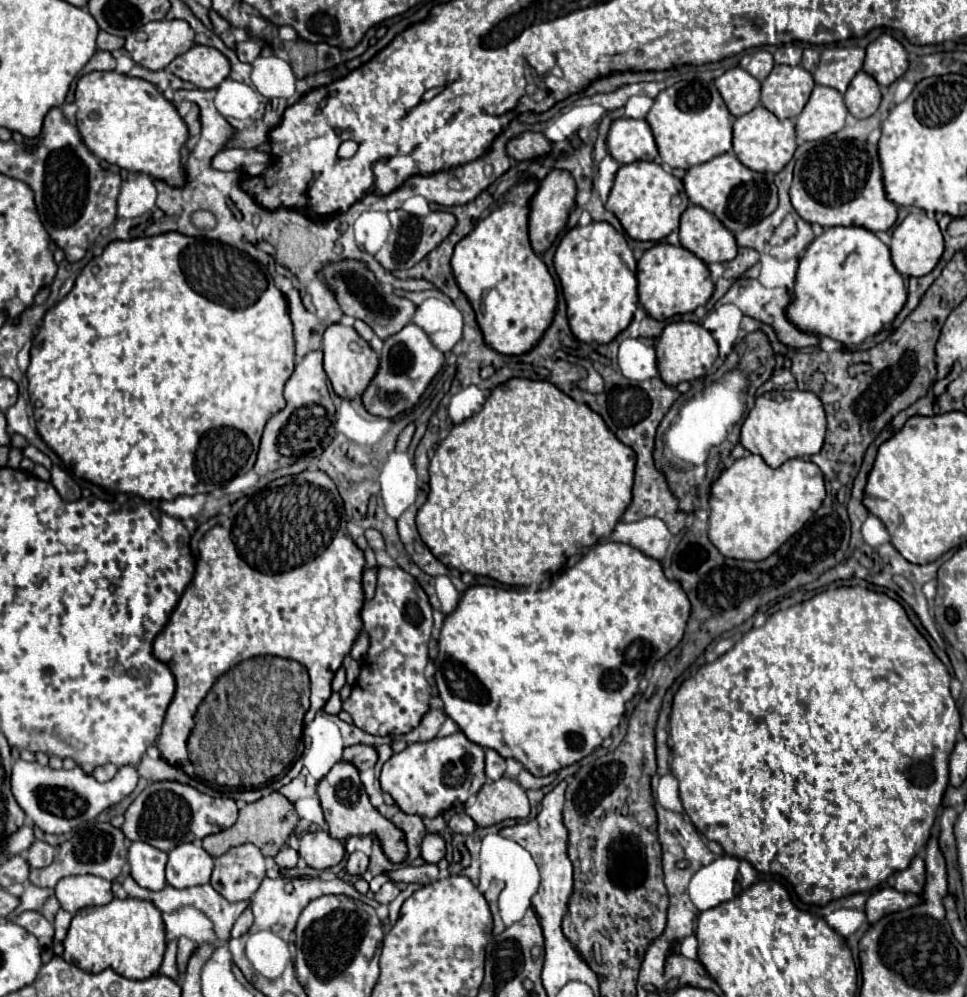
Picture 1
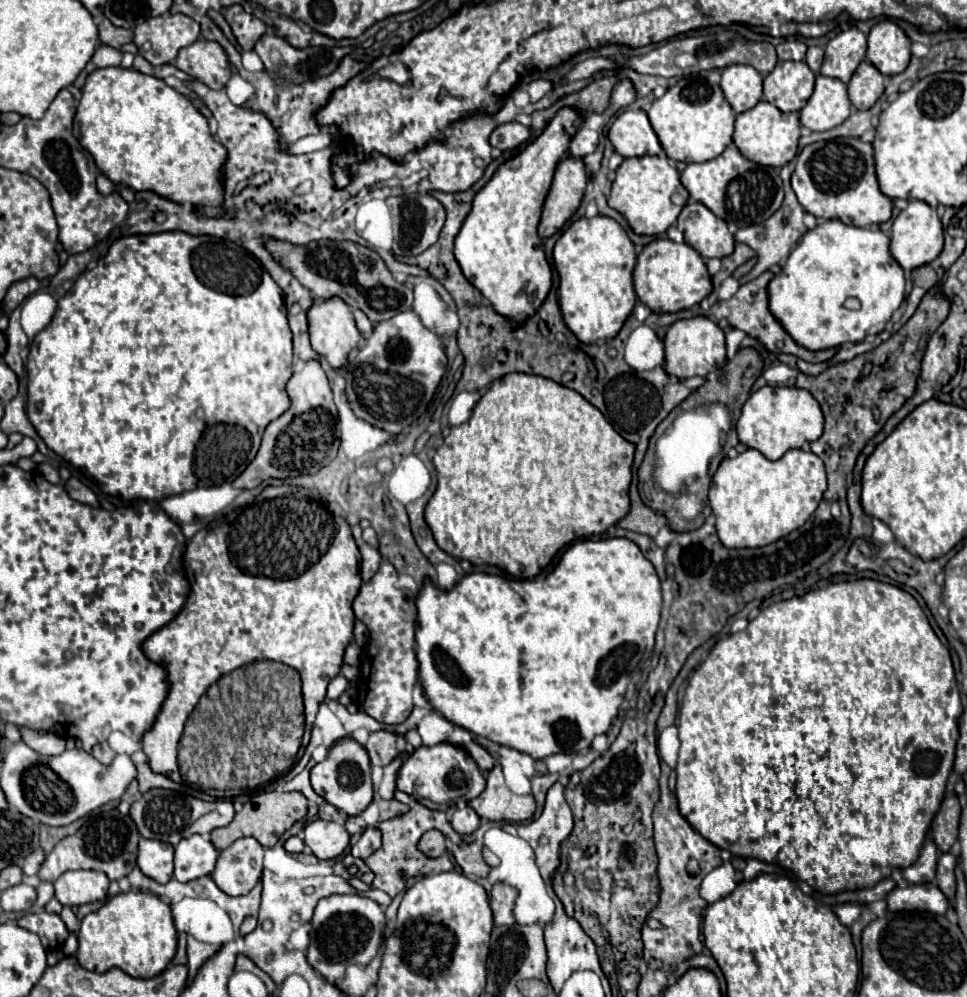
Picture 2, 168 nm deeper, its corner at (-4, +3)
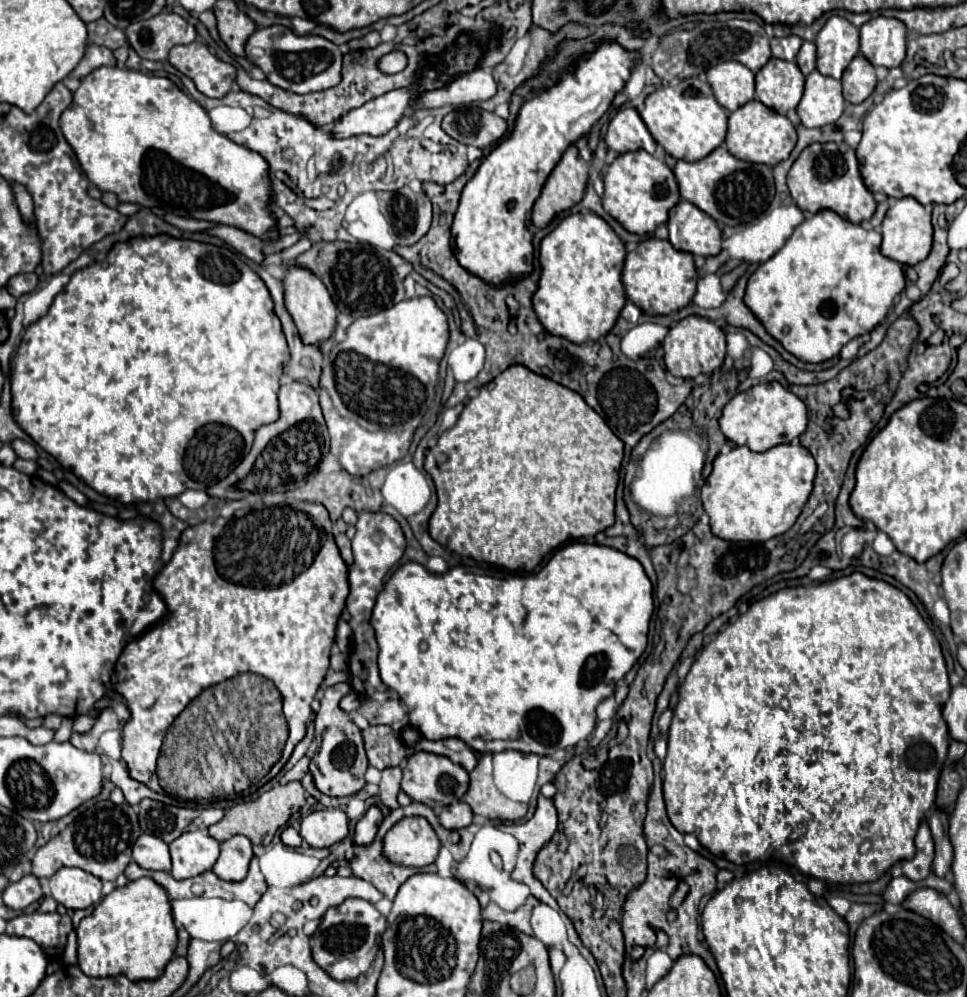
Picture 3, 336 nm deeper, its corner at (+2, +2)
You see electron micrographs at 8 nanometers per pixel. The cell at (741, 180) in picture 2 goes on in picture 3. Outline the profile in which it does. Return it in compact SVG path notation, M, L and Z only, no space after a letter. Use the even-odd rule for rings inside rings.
M720 145L710 155L694 163L680 159L674 167L674 175L680 185L682 199L694 203L712 219L730 227L754 223L756 219L760 219L768 211L776 193L774 177L768 165L752 165L748 161L740 161L734 155L730 155L730 151L724 145Z

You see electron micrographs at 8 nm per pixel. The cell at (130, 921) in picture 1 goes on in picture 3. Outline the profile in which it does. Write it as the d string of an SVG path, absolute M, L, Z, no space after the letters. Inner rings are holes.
M150 877L128 881L124 887L116 887L110 895L106 895L92 915L84 917L76 929L78 935L78 967L88 977L116 977L126 975L130 981L152 981L164 973L164 967L174 957L178 935L172 919L172 907L168 893L162 885L152 881Z

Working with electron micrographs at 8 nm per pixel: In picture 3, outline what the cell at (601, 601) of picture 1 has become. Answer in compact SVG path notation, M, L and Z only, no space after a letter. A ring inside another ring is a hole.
M568 543L560 547L540 571L524 577L514 575L508 579L494 579L478 571L468 571L468 567L452 567L446 573L436 575L430 573L420 563L408 561L392 573L384 589L378 593L370 623L376 631L376 641L380 649L378 653L380 677L386 683L386 687L396 691L402 703L408 707L410 725L418 729L422 737L432 741L456 737L478 753L498 753L498 751L514 749L522 753L550 755L554 747L564 749L568 745L576 745L578 741L590 737L596 725L596 705L614 693L616 681L620 681L632 669L636 659L646 649L652 611L654 611L652 585L642 565L636 559L604 545Z

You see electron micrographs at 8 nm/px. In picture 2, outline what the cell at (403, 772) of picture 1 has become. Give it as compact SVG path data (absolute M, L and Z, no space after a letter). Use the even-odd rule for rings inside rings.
M440 742L430 748L428 746L416 748L402 762L402 766L398 770L398 778L396 778L396 788L406 792L416 802L430 800L436 804L444 804L454 798L460 798L460 796L464 796L466 800L480 796L482 790L486 788L486 778L484 778L482 770L478 768L478 764L474 762L474 758L468 754L468 750L458 748L450 742Z

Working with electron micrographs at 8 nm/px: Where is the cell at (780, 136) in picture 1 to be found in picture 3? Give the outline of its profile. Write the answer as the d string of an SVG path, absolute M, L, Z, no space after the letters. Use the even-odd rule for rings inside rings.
M758 99L748 101L746 105L738 107L728 117L728 135L726 135L726 147L728 151L750 163L764 163L764 165L776 165L784 159L788 159L790 151L796 145L796 129L790 123L786 115L780 115L776 111L770 111L766 105L762 105Z

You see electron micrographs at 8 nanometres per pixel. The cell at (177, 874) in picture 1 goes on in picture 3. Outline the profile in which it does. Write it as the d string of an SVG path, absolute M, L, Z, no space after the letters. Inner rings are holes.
M186 831L170 843L172 877L188 879L210 871L220 853L220 843L202 831Z

